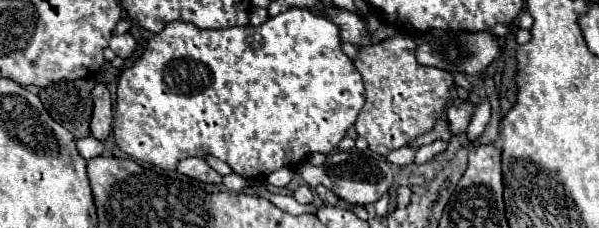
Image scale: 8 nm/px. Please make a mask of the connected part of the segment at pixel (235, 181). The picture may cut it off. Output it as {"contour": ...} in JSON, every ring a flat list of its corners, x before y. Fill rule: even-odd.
{"contour":[[236,173,224,176,222,182,228,189,236,192,240,192,245,187,249,186,248,180,243,178,242,176,239,176]]}

